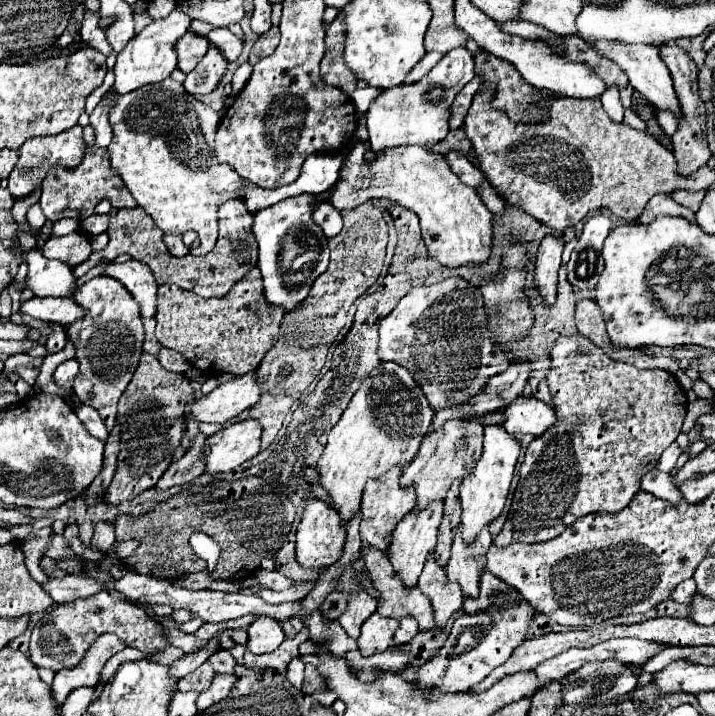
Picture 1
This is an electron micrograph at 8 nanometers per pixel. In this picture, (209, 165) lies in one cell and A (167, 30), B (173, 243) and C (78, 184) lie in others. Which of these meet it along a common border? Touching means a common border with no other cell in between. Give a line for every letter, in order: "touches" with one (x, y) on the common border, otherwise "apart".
A: touches (138, 87)
B: touches (173, 232)
C: touches (120, 177)

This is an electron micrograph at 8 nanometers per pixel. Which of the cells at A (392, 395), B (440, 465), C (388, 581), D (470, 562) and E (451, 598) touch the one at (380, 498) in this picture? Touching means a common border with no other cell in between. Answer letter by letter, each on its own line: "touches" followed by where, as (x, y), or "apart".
A: touches (376, 478)
B: touches (408, 485)
C: touches (374, 547)
D: apart
E: apart

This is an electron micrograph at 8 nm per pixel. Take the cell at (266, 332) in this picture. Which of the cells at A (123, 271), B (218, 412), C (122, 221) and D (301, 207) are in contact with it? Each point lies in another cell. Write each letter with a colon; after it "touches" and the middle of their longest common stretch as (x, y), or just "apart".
A: touches (156, 301)
B: touches (245, 373)
C: touches (207, 297)
D: touches (264, 290)

